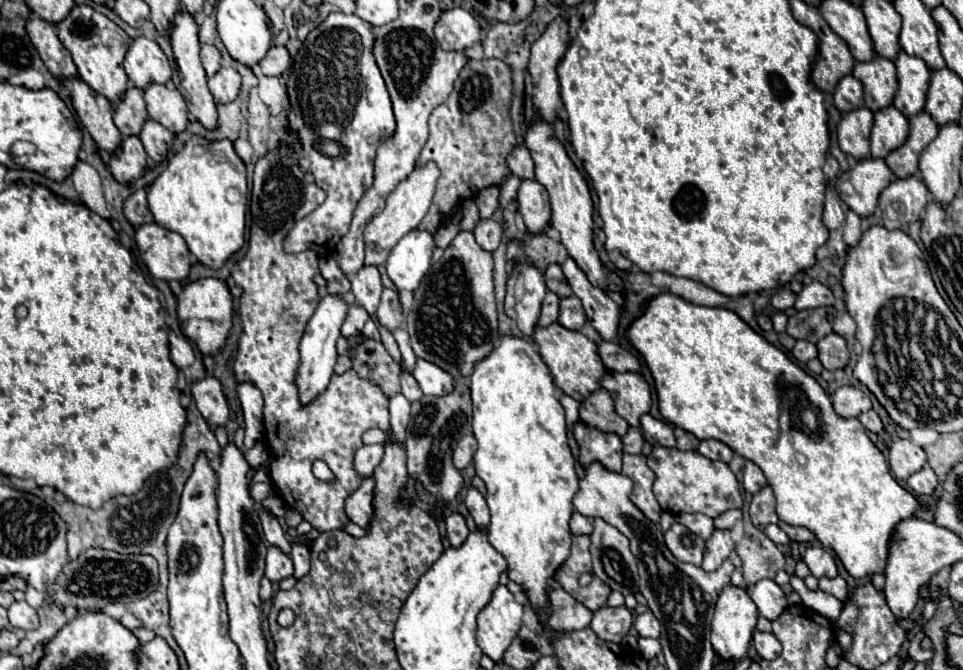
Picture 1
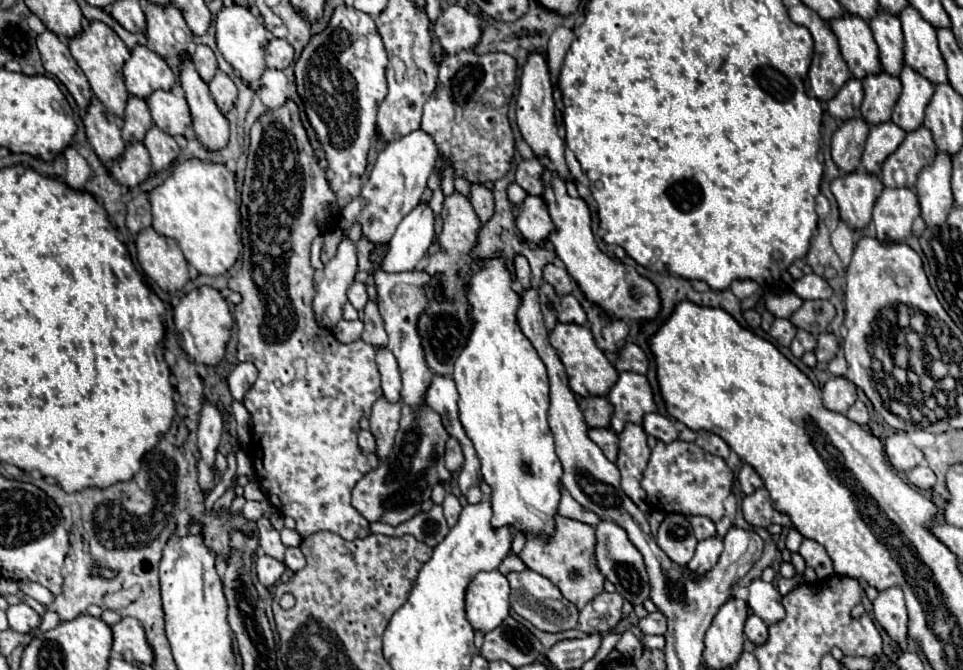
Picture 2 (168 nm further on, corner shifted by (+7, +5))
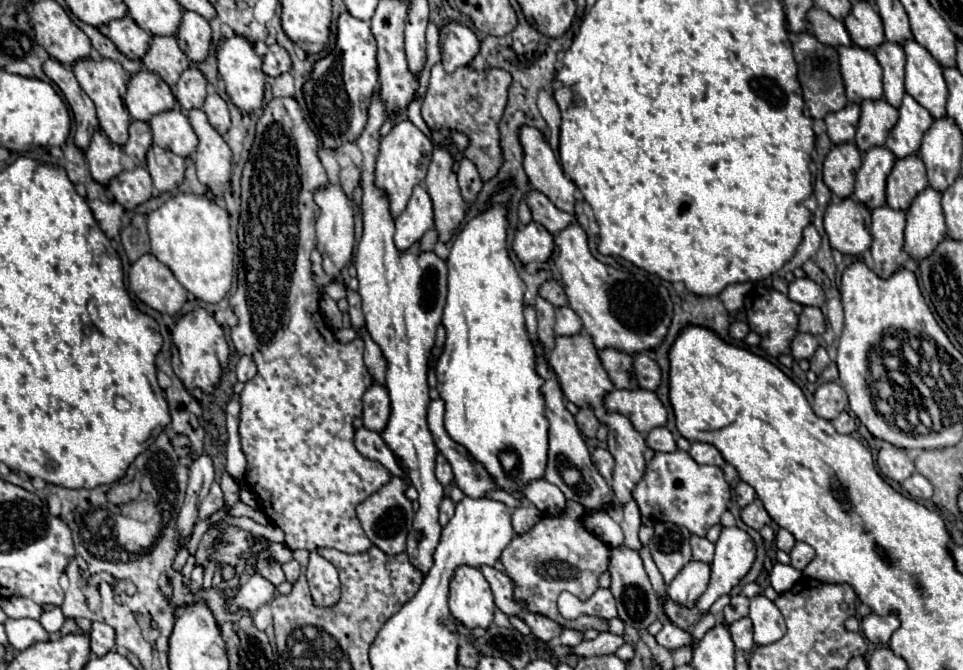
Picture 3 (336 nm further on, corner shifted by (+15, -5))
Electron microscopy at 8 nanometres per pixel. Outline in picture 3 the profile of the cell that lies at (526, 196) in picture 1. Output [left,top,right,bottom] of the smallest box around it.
[512,222,554,264]

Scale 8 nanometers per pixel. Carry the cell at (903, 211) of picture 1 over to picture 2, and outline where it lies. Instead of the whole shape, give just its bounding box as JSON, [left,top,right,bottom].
[872,188,920,242]

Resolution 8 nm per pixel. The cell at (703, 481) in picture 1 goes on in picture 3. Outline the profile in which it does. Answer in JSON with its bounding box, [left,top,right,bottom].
[634,450,730,536]

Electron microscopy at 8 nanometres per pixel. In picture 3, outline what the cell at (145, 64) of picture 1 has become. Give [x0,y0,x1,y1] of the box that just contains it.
[126,70,174,122]

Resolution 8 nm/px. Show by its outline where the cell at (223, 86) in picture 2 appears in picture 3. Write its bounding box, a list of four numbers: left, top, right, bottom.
[202,94,230,134]

